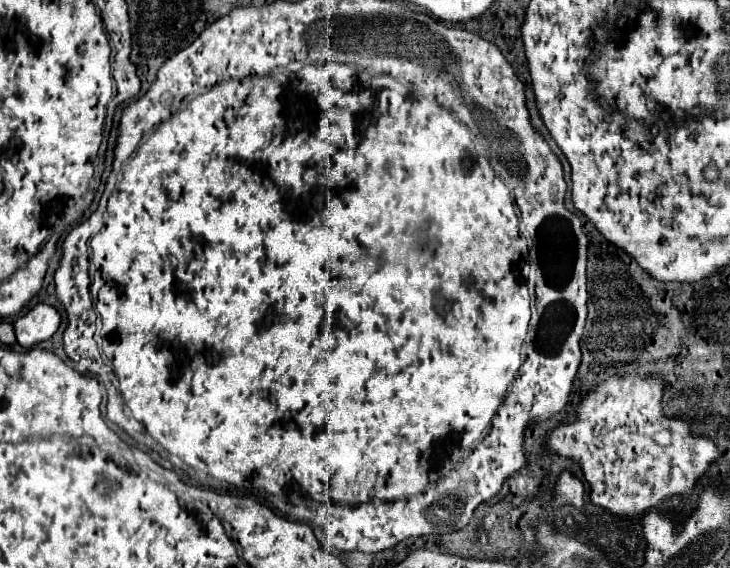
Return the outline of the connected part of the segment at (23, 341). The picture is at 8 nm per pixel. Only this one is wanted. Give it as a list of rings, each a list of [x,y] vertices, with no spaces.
[[[37,303],[27,313],[17,317],[13,325],[15,325],[19,345],[29,349],[29,347],[53,337],[53,333],[61,325],[61,315],[55,307],[51,307],[47,303]]]

